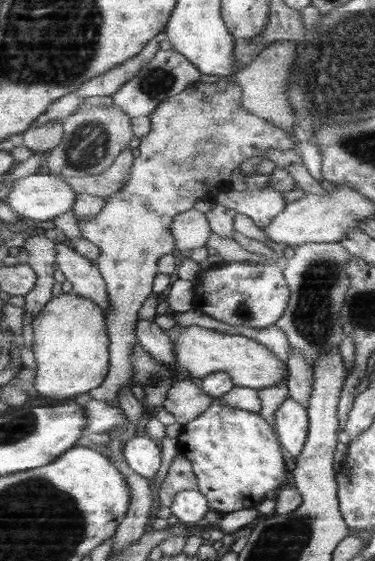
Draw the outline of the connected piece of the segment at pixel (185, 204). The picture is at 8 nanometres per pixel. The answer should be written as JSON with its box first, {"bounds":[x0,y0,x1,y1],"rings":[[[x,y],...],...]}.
{"bounds":[80,79,296,405],"rings":[[[205,79],[189,86],[180,95],[162,102],[151,115],[153,129],[144,136],[139,147],[140,156],[135,159],[132,177],[119,195],[110,197],[104,210],[98,216],[84,218],[80,227],[84,238],[89,239],[103,250],[96,263],[100,267],[110,292],[109,337],[111,338],[111,369],[103,385],[90,395],[100,401],[119,405],[121,390],[135,385],[133,352],[138,343],[137,326],[141,322],[141,309],[154,295],[154,281],[161,272],[161,259],[178,249],[174,237],[174,220],[181,213],[194,209],[194,205],[206,195],[218,195],[232,190],[232,173],[250,157],[264,157],[274,148],[296,148],[294,135],[276,124],[254,115],[243,103],[243,89],[239,83],[230,83],[226,89],[219,88],[213,80]]]}

